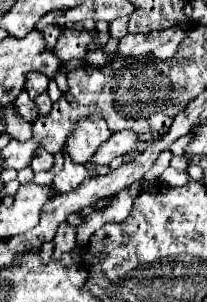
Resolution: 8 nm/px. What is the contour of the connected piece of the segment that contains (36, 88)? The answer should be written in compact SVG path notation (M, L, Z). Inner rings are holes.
M27 73L27 81L25 81L25 91L29 93L31 99L35 99L37 95L41 95L45 89L47 89L47 83L49 83L49 77L43 77L43 73Z

